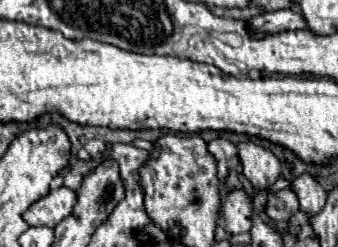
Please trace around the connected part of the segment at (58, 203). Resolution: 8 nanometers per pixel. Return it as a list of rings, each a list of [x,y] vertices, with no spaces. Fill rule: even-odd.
[[[62,186],[58,190],[52,190],[44,198],[40,198],[36,204],[32,204],[24,212],[24,220],[30,226],[52,226],[54,228],[64,216],[72,212],[74,204],[76,204],[76,192]]]

